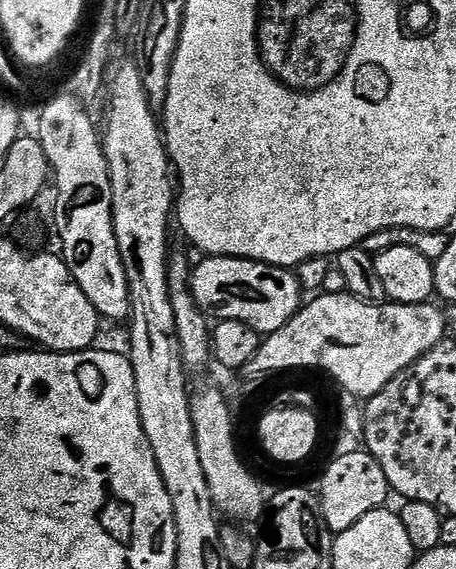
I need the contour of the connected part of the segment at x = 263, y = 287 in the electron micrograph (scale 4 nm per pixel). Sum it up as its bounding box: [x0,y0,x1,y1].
[189,256,303,336]

